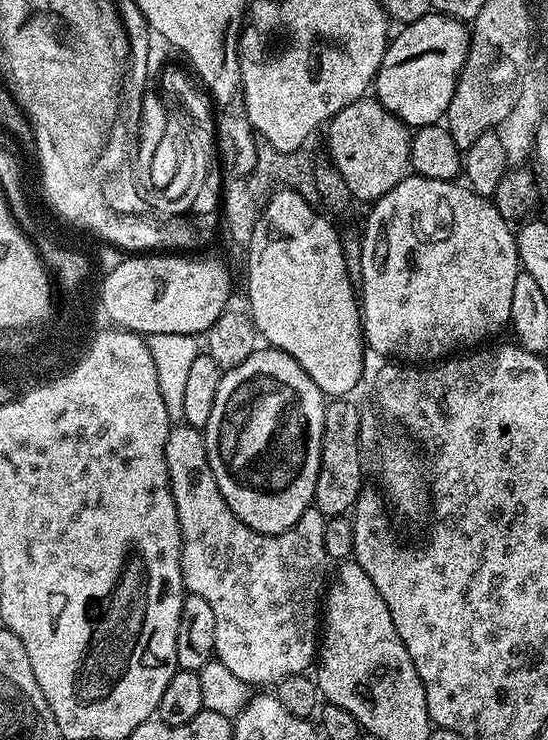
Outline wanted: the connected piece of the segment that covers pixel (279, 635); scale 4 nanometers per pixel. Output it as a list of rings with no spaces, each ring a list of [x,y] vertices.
[[[183,422],[177,423],[172,427],[168,435],[168,441],[166,442],[166,466],[168,467],[170,490],[174,498],[174,506],[178,510],[178,522],[180,523],[180,533],[182,534],[180,561],[182,562],[184,587],[191,595],[205,600],[210,605],[210,610],[214,610],[215,659],[220,660],[222,666],[226,666],[226,670],[232,671],[236,677],[242,678],[242,682],[246,682],[249,686],[256,686],[256,684],[275,686],[281,680],[285,680],[287,676],[299,676],[307,673],[313,667],[314,661],[318,656],[318,617],[322,612],[322,593],[326,588],[326,573],[330,568],[330,561],[326,554],[326,534],[324,533],[326,517],[321,512],[315,510],[306,511],[294,527],[282,534],[274,534],[273,536],[250,530],[250,526],[243,524],[234,514],[234,510],[230,510],[226,498],[222,498],[222,494],[218,490],[218,482],[214,482],[214,474],[210,470],[210,462],[206,454],[206,446],[204,445],[201,429],[191,428],[189,424]]]

